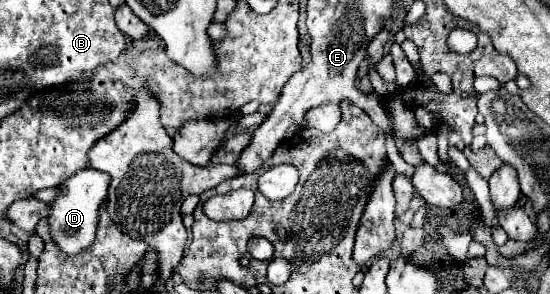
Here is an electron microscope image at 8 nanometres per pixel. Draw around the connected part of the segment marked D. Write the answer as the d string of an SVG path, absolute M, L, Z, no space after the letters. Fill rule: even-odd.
M83 169L81 173L75 173L73 177L69 177L69 181L63 181L59 185L59 195L49 209L49 227L53 233L53 241L57 241L57 245L65 253L77 255L81 249L93 243L95 229L97 229L97 211L103 199L107 197L109 181L111 181L109 173L105 171Z

